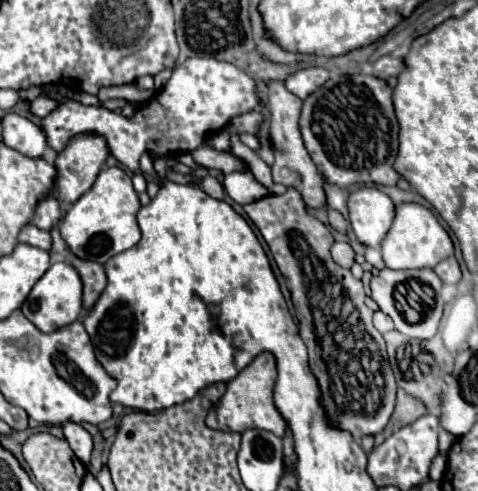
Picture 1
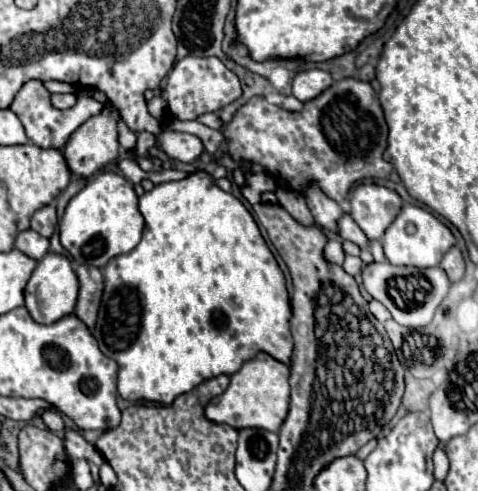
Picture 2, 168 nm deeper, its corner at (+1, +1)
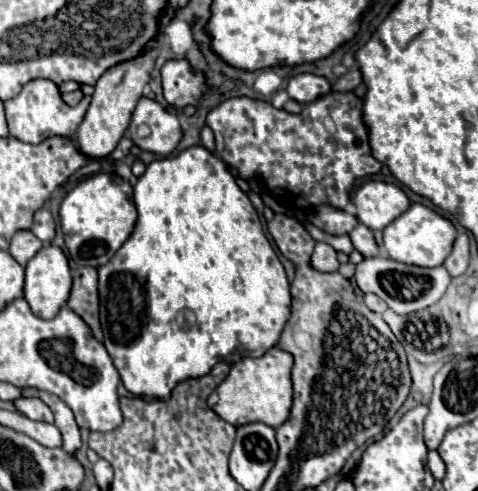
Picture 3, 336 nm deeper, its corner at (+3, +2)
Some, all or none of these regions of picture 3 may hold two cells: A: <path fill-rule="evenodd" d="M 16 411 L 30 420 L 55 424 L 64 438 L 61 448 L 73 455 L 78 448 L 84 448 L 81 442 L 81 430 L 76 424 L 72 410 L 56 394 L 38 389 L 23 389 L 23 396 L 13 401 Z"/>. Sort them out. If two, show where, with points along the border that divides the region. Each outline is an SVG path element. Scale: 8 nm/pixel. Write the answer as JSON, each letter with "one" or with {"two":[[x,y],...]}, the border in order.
{"A":{"two":[[22,396],[39,397],[53,414],[53,422]]}}

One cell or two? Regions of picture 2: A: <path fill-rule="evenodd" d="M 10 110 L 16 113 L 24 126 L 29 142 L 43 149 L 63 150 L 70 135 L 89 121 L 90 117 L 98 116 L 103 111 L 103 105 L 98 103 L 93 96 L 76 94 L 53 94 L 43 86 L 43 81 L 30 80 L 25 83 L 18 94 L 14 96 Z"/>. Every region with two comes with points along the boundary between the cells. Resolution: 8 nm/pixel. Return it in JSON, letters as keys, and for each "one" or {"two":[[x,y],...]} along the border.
{"A":{"two":[[76,93],[74,103],[64,109],[56,108],[50,103],[51,95]]}}

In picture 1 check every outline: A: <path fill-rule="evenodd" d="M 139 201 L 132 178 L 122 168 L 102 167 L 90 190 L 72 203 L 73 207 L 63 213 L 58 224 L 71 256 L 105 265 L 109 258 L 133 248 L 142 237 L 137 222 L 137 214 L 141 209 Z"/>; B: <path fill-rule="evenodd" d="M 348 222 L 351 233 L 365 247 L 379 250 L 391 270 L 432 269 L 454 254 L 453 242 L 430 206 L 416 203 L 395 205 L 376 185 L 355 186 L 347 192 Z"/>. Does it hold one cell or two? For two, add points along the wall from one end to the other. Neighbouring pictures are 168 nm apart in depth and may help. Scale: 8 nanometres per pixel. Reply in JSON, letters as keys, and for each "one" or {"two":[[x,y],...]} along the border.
{"A":"one","B":{"two":[[396,205],[394,218],[382,238],[379,249]]}}

